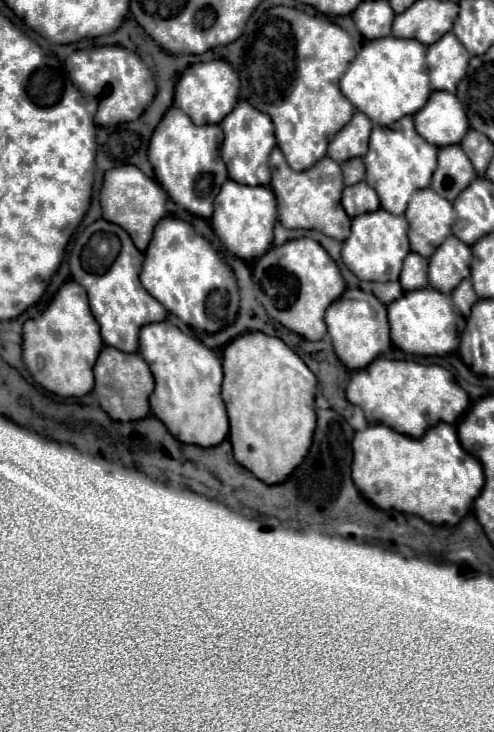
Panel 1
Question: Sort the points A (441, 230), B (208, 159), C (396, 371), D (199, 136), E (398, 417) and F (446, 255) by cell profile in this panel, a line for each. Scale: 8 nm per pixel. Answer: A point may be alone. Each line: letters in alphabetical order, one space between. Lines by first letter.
A
B D
C E
F

